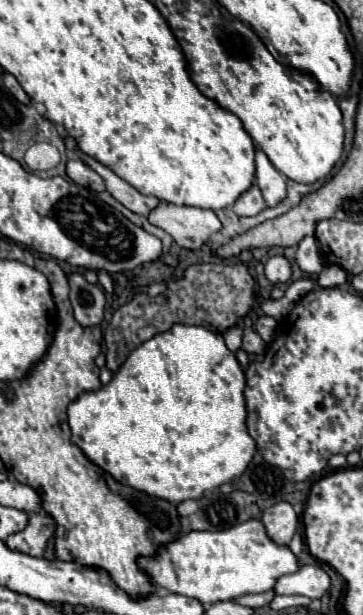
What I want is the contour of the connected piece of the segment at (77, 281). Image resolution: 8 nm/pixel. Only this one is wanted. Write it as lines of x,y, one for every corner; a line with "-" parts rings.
69,275
71,285
71,305
75,311
75,319
83,327
101,325
103,321
103,307
105,307
105,295
101,287
89,285
83,275

